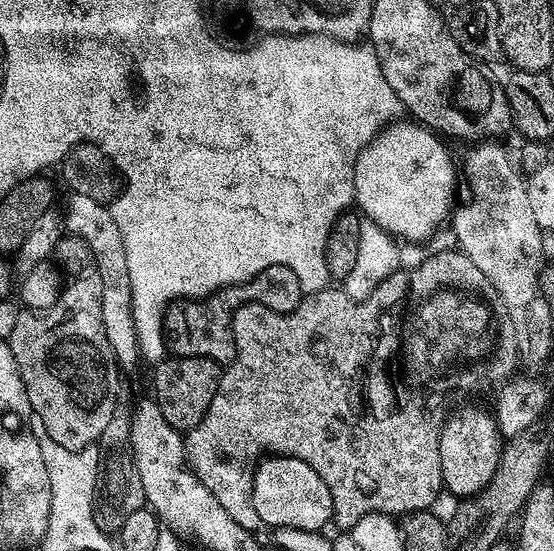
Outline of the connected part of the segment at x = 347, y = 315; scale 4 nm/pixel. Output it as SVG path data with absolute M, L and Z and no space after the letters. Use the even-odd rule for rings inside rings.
M460 250L434 251L434 256L426 258L422 264L417 264L414 268L402 266L397 271L391 273L385 281L369 295L366 300L352 300L349 295L337 286L330 286L322 290L322 292L308 293L299 302L299 306L290 312L276 312L262 304L244 304L235 310L233 315L233 337L237 343L237 356L222 371L221 381L217 387L215 398L211 398L211 406L207 406L207 414L203 414L203 418L199 422L199 432L213 432L213 446L245 446L247 448L255 448L255 457L260 461L266 454L276 456L289 456L292 459L301 459L305 463L309 463L312 470L315 470L319 478L326 483L327 489L331 492L333 499L333 517L335 524L345 530L352 530L355 522L359 522L359 518L363 518L372 512L381 512L385 516L400 518L407 512L424 512L434 507L433 503L437 500L437 495L442 495L443 485L441 483L441 459L439 458L439 438L441 431L445 425L445 415L441 412L441 392L445 391L445 384L449 384L449 368L453 368L453 360L465 360L465 356L477 356L477 352L485 352L485 344L489 344L489 340L493 340L493 332L497 332L497 328L493 328L493 324L497 324L497 320L493 320L493 316L497 316L497 301L500 300L499 294L491 286L491 282L483 276L482 271L471 258L464 255Z

